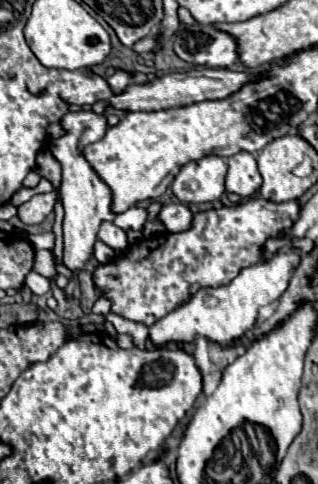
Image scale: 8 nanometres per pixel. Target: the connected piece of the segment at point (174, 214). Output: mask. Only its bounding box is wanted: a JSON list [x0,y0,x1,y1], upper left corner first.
[158,204,192,232]

